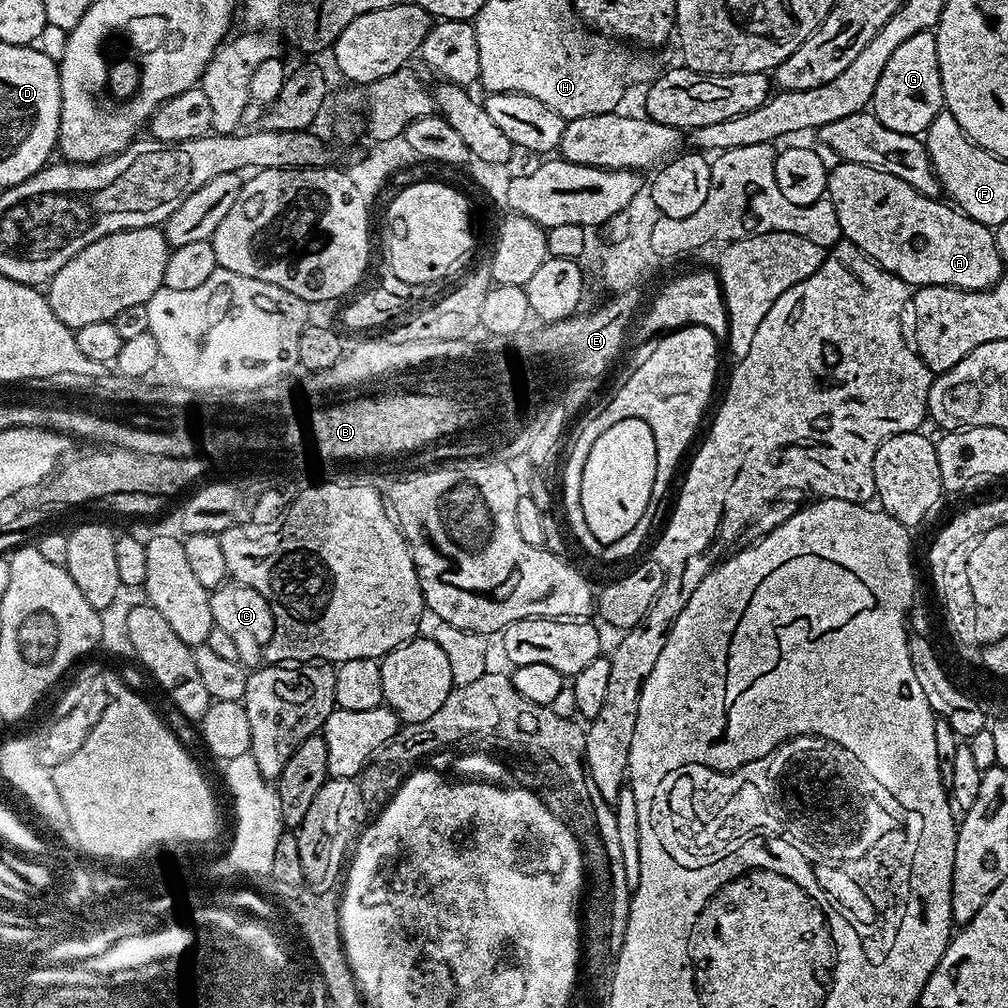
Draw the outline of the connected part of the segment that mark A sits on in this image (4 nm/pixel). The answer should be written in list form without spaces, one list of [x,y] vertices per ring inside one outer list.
[[[836,162],[836,165],[831,165],[828,174],[826,196],[838,214],[843,239],[856,245],[875,264],[909,286],[925,288],[937,284],[977,292],[982,288],[992,287],[1005,271],[1005,261],[1001,260],[998,254],[996,237],[989,225],[979,224],[977,220],[943,199],[923,196],[918,190],[914,190],[914,186],[902,182],[902,178],[894,174],[865,164]]]

